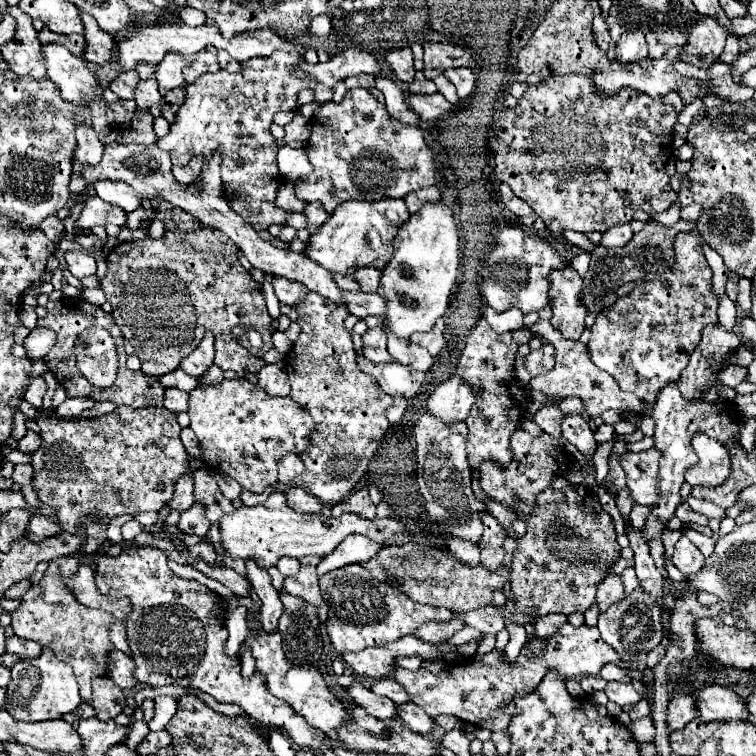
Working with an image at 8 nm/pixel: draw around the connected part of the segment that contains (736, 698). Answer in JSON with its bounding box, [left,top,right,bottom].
[694,685,750,721]

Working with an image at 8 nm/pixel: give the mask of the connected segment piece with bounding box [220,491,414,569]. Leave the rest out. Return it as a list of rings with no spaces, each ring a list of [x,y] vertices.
[[[272,493],[262,505],[256,507],[238,507],[232,515],[224,515],[220,519],[222,547],[230,553],[232,559],[250,559],[254,557],[258,565],[272,567],[280,557],[296,557],[302,559],[306,555],[326,557],[330,555],[338,543],[342,543],[348,535],[360,533],[376,543],[392,543],[404,545],[414,539],[414,533],[398,519],[364,519],[354,513],[344,513],[342,517],[324,517],[324,515],[304,515],[290,509],[284,501],[284,495]]]

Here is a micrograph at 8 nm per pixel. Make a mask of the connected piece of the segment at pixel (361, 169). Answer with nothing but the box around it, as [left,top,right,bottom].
[296,89,436,213]

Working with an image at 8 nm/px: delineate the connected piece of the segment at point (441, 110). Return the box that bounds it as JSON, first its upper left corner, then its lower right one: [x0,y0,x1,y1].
[408,93,452,121]

